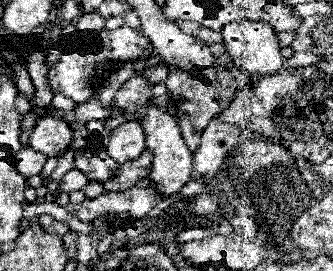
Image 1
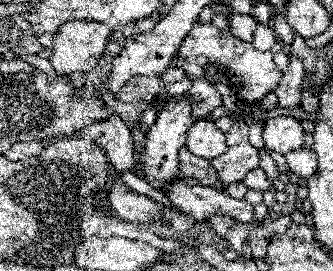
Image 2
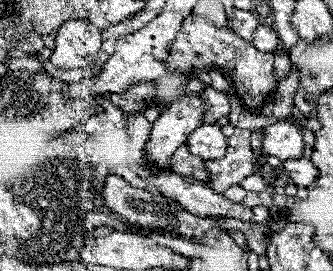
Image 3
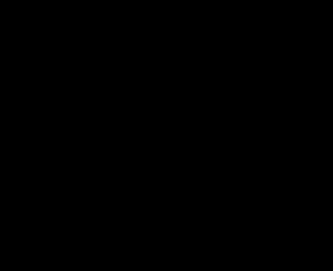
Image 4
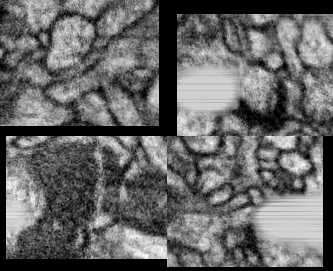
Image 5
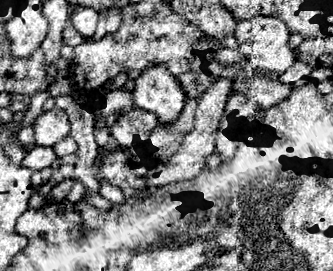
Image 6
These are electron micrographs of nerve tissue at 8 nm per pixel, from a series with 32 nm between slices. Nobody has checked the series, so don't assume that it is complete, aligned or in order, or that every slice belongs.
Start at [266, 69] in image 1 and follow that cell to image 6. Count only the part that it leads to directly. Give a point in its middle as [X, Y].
[263, 40]

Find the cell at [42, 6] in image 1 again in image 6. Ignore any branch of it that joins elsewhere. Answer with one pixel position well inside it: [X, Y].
[26, 31]

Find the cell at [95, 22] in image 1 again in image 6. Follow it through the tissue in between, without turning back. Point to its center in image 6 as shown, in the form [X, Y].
[83, 20]

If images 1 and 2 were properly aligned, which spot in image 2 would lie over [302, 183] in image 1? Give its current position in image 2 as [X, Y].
[30, 183]

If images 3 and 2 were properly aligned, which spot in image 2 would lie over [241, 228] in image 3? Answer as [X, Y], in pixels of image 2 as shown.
[238, 228]

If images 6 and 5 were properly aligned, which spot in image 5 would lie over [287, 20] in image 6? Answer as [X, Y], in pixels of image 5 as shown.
[51, 17]

